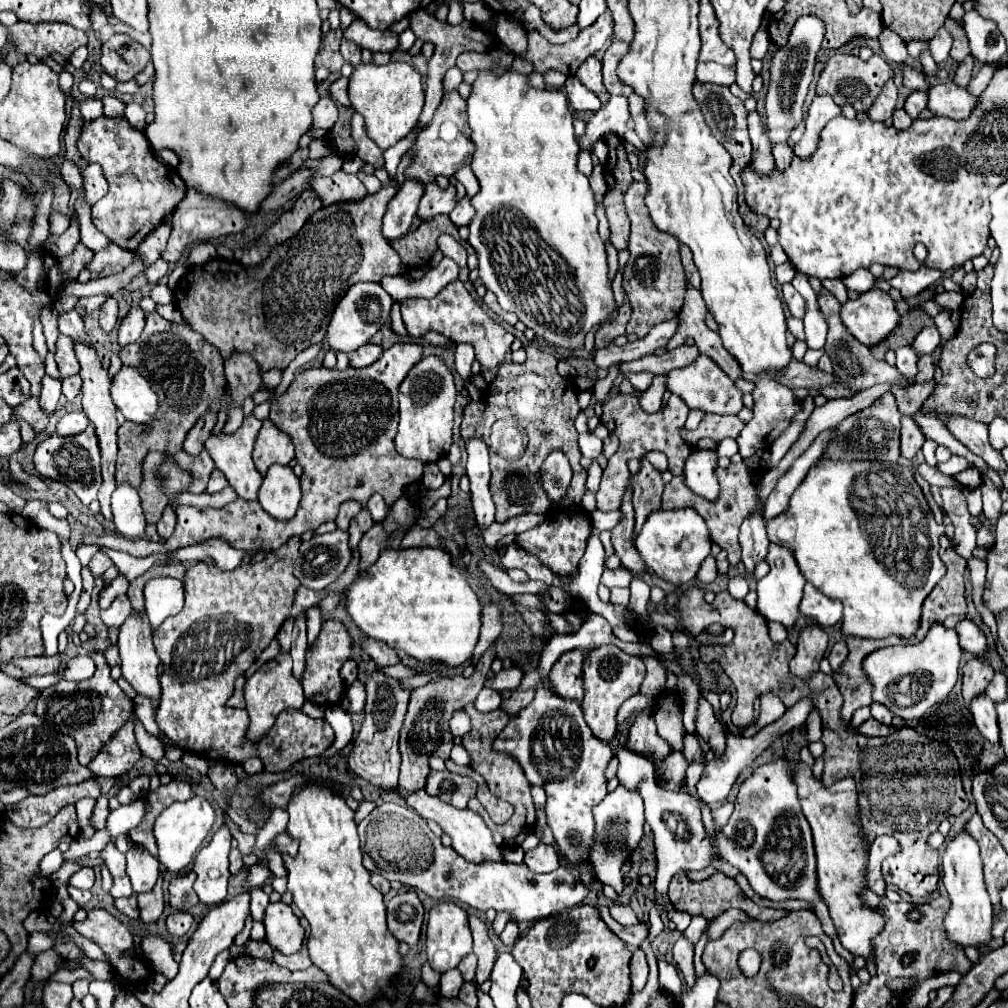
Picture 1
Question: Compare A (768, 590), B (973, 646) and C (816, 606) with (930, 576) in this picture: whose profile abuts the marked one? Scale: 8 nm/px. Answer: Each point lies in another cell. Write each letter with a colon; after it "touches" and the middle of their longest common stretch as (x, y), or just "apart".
A: touches (793, 556)
B: apart
C: touches (830, 597)

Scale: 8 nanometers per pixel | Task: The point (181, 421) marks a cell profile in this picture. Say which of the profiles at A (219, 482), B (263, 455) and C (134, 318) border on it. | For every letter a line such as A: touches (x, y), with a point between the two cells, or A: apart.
A: apart
B: apart
C: touches (139, 335)

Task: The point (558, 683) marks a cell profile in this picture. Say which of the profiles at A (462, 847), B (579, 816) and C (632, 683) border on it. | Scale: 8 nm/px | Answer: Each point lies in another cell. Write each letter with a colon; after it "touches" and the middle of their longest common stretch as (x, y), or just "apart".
A: apart
B: touches (560, 694)
C: touches (582, 672)

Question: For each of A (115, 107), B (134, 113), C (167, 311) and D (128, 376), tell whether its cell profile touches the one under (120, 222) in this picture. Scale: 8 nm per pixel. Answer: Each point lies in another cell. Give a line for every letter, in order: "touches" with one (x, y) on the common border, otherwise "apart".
A: touches (113, 117)
B: touches (131, 124)
C: apart
D: apart

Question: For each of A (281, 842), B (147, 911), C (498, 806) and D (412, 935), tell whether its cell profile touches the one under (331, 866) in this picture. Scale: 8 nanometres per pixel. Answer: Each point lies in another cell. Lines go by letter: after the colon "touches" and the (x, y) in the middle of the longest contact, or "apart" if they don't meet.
A: touches (296, 845)
B: apart
C: apart
D: touches (387, 925)

